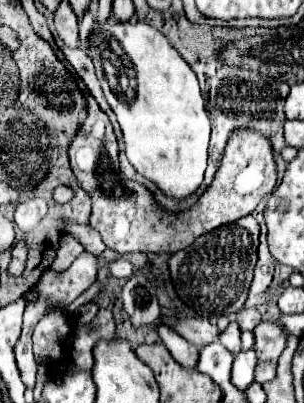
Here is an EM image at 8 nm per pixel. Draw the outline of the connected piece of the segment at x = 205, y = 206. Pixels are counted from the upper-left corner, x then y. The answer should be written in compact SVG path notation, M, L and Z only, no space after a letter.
M86 90L84 98L88 102L86 120L78 126L74 142L70 144L70 168L76 174L78 186L92 198L92 214L88 218L88 224L100 232L102 240L114 252L126 254L138 250L174 254L190 246L202 234L248 216L258 206L258 202L272 192L276 184L276 164L272 160L270 142L254 130L234 130L210 188L202 194L194 208L178 216L170 216L156 208L152 194L142 184L128 180L120 172L118 142L112 124L108 116L98 108L94 98L90 102L90 94Z

